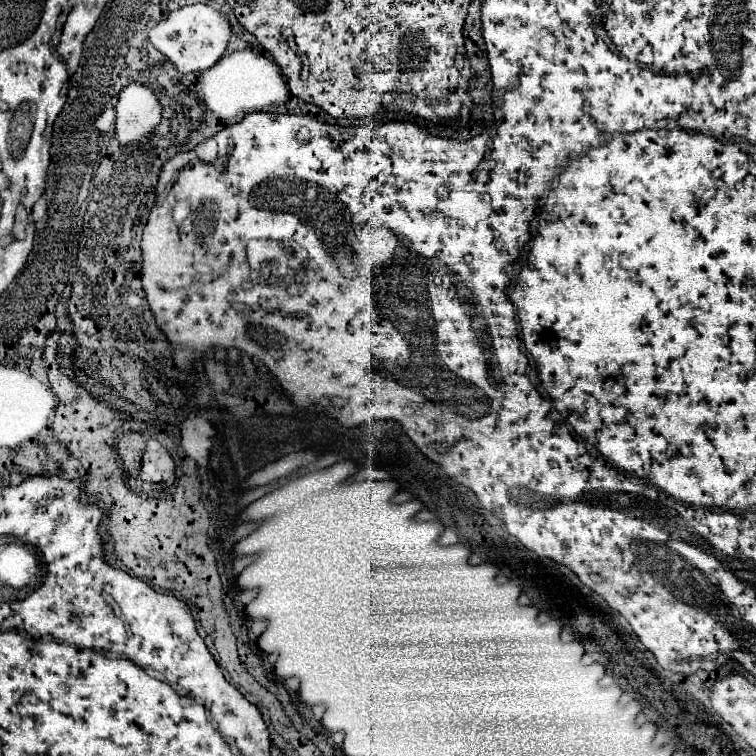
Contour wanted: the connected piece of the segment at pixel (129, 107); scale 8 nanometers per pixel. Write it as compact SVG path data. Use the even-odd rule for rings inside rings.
M129 82L117 98L115 116L139 124L139 136L153 134L155 126L163 120L163 106L147 84Z

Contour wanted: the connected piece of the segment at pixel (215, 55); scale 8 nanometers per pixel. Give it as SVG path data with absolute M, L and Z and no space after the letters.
M207 4L183 6L171 12L167 18L163 18L157 26L149 30L149 42L167 60L171 60L177 72L181 74L193 74L211 68L223 56L229 38L231 38L231 28L227 18Z

